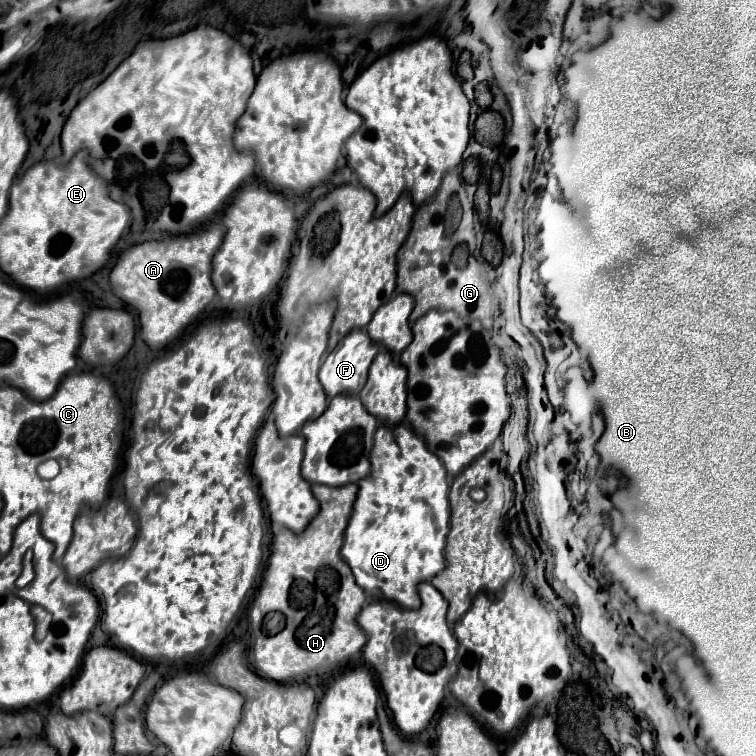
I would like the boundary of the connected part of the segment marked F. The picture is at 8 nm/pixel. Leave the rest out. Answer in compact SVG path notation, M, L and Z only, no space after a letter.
M352 330L348 332L338 344L336 348L326 356L322 368L320 368L320 384L322 388L326 390L328 398L334 398L336 394L358 394L366 382L366 376L368 376L368 368L374 360L374 356L378 354L380 346L374 344L374 340L370 340L370 336L366 334L366 330Z

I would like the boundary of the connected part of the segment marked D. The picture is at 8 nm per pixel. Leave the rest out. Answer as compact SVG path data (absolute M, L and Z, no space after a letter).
M402 422L402 424L382 424L378 430L376 430L376 436L374 436L374 448L370 452L370 464L372 464L372 470L370 470L370 476L362 478L358 482L360 490L358 490L358 498L354 502L354 510L352 510L352 516L350 516L350 522L348 522L348 528L346 528L346 534L344 534L344 546L342 546L342 558L346 560L346 564L352 568L354 572L354 578L356 578L356 584L362 586L372 598L376 600L392 600L396 602L398 606L402 608L418 608L420 606L420 598L418 598L418 584L424 582L424 580L430 580L434 578L442 568L444 568L444 544L446 544L446 536L450 532L448 524L450 524L450 502L448 502L448 488L450 488L450 482L448 482L448 474L446 474L446 468L444 464L440 464L438 456L434 456L434 452L430 452L430 448L426 448L426 440L422 440L422 436L418 436L414 432L414 428L410 428L408 422Z

